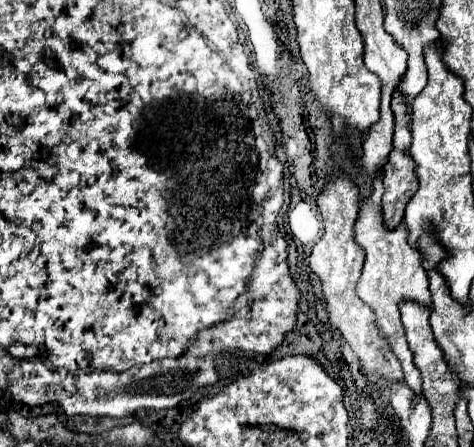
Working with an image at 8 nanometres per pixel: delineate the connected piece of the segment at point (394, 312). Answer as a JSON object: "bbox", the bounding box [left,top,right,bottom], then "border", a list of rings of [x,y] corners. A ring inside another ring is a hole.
{"bbox":[355,198,431,394],"border":[[[367,198],[359,210],[359,218],[355,222],[355,240],[365,248],[365,266],[361,272],[361,278],[357,282],[357,296],[375,310],[377,314],[377,324],[381,334],[387,338],[391,350],[399,358],[403,366],[403,378],[409,384],[409,388],[415,394],[421,394],[421,374],[417,366],[413,364],[413,352],[407,346],[405,340],[405,330],[401,324],[401,314],[399,314],[399,302],[401,300],[415,300],[419,304],[431,306],[431,292],[429,292],[429,282],[427,282],[427,272],[423,268],[423,258],[405,242],[409,238],[409,232],[405,230],[405,224],[399,224],[397,228],[387,228],[383,222],[383,214],[373,202]]]}

